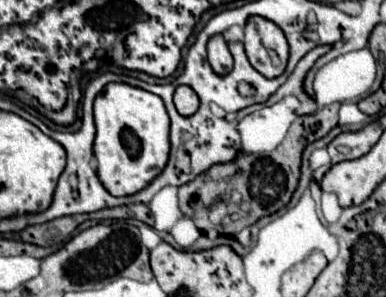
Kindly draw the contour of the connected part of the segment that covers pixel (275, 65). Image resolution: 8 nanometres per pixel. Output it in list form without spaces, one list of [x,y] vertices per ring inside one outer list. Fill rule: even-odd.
[[[252,16],[244,28],[244,48],[250,64],[266,78],[276,78],[288,62],[288,42],[284,32],[270,20]]]

